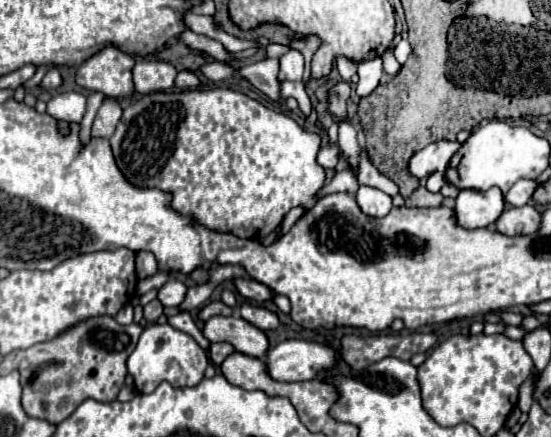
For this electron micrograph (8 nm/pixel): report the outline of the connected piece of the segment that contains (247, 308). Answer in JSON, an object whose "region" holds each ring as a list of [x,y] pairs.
{"region":[[[244,303],[240,305],[238,309],[238,315],[242,319],[246,319],[248,323],[252,323],[254,327],[262,329],[262,331],[270,331],[270,329],[276,329],[278,327],[278,315],[274,311],[268,311],[264,307],[258,307],[258,305],[250,305],[250,303]]]}

